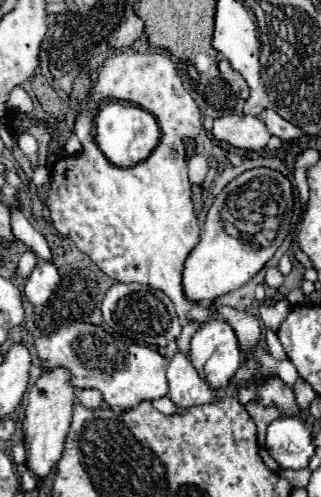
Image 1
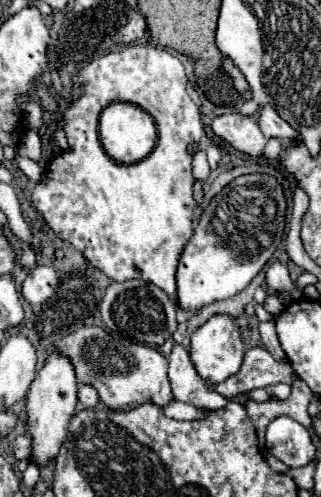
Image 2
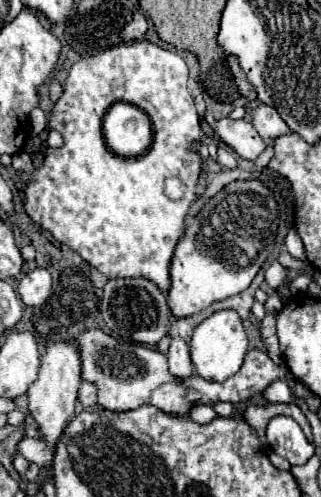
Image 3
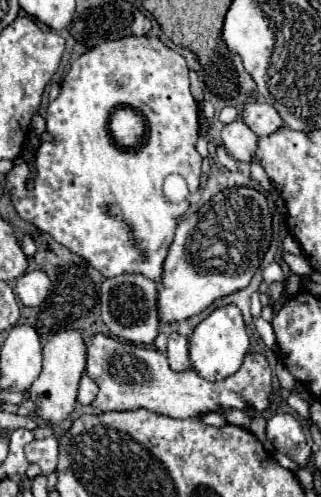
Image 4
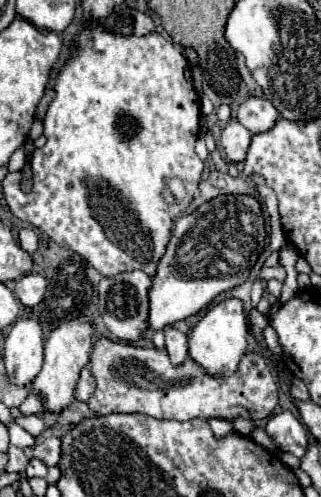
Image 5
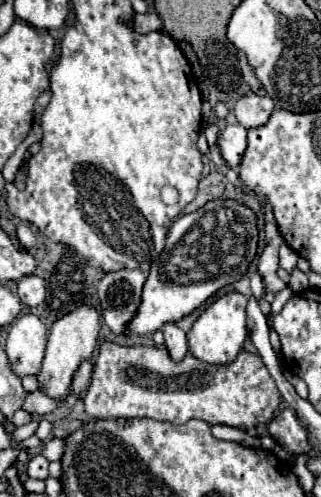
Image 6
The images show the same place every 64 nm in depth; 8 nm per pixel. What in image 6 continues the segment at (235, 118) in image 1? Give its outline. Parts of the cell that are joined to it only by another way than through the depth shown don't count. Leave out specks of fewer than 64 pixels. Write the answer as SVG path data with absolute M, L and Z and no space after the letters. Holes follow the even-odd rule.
M228 124L218 138L218 146L220 146L222 158L232 168L238 168L246 150L246 128L242 124Z

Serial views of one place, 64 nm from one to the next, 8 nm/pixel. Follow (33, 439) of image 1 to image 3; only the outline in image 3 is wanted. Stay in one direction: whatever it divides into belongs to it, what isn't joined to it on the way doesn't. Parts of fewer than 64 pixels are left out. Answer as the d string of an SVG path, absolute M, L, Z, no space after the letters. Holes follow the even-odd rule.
M54 342L52 346L48 346L46 354L42 356L42 366L40 366L38 378L28 388L28 410L38 424L40 438L52 446L58 444L58 440L64 432L64 426L74 416L80 382L82 382L80 354L76 348L76 342Z

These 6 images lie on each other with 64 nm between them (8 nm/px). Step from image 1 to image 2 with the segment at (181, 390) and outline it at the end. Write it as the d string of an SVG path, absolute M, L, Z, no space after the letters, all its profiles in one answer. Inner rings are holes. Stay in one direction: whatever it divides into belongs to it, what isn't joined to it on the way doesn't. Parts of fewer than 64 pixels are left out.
M176 344L168 360L170 360L168 378L172 384L174 400L186 402L198 408L208 408L208 410L224 408L228 400L216 390L208 388L208 384L198 376L188 352L182 346Z

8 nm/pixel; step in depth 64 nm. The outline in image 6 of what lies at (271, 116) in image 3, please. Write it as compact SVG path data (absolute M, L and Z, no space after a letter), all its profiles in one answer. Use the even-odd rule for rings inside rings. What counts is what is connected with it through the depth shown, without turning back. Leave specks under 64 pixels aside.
M248 92L246 96L242 96L236 106L234 106L234 114L238 118L238 122L244 128L258 128L264 126L270 118L270 114L274 112L274 102L268 96L258 96L254 92Z

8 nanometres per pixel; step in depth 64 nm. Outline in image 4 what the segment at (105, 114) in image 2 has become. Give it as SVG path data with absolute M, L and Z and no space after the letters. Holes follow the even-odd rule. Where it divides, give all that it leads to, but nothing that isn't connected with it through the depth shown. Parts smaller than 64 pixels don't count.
M118 106L110 114L108 130L110 130L110 136L116 146L136 148L136 146L140 146L140 142L146 134L146 124L138 110L128 108L128 106Z

